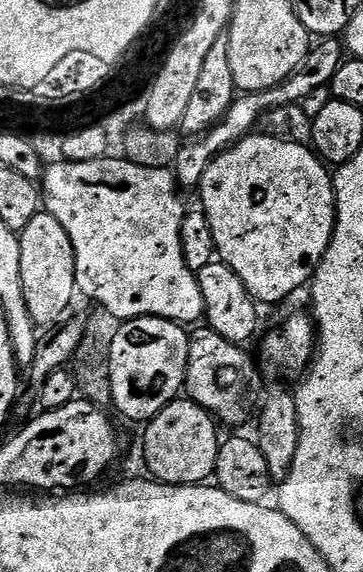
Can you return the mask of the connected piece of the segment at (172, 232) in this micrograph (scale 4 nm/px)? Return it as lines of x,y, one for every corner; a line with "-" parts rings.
124,157
113,158
78,163
60,161
50,167
48,164
43,171
43,207
48,215
59,221
59,225
63,225
63,229
67,229
67,237
71,237
75,249
77,290
82,296
85,294
94,299
117,321
154,315
156,319
190,325
204,316
205,306
196,274
185,266
183,257
181,226
187,206
181,200
177,179
168,167
147,169

